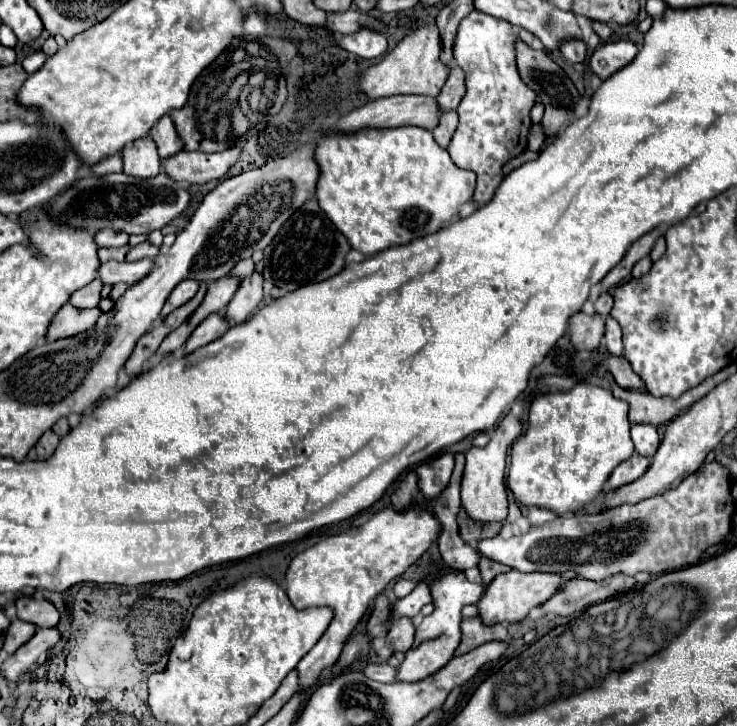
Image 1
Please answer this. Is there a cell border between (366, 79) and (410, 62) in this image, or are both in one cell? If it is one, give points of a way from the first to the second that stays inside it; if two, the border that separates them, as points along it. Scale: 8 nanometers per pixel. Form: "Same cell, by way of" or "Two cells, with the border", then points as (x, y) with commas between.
Same cell, by way of (388, 65)

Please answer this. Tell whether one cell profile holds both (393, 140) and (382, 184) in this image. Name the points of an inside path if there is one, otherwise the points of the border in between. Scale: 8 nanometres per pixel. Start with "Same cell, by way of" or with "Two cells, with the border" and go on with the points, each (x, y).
Same cell, by way of (394, 150), (401, 161), (394, 176)

